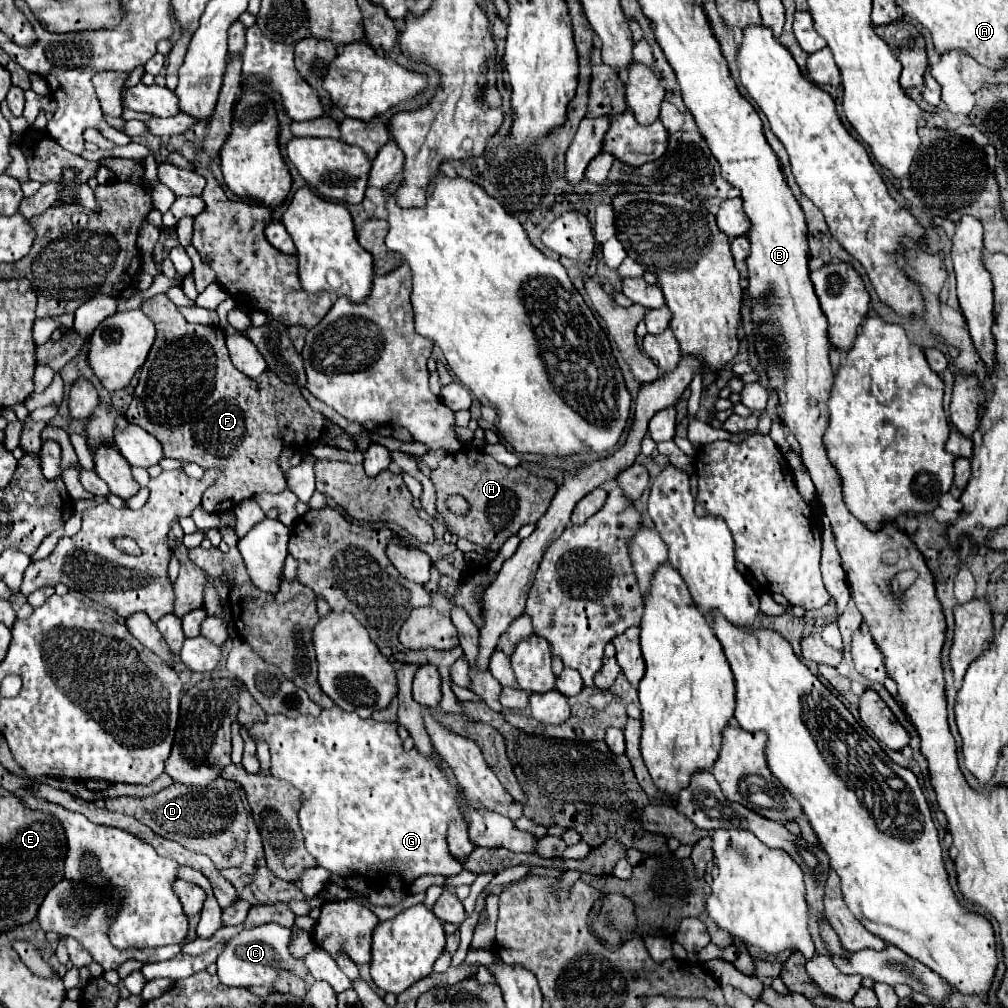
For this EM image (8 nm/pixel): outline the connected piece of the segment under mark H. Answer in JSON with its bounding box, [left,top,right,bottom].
[432,449,556,551]

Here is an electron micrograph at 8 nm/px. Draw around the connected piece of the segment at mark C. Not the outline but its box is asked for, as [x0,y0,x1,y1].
[216,923,308,987]

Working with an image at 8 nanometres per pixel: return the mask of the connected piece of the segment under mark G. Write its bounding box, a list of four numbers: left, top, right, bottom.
[250,705,464,891]

